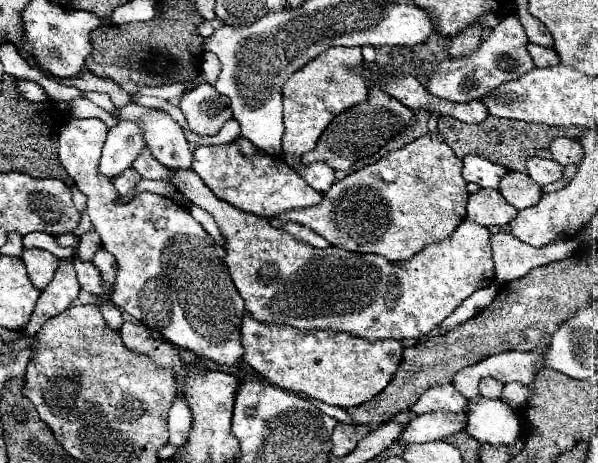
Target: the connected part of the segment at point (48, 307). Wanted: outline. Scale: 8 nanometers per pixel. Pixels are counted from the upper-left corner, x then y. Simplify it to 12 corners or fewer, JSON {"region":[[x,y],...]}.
{"region":[[73,258],[60,267],[41,292],[30,325],[34,335],[78,297]]}

